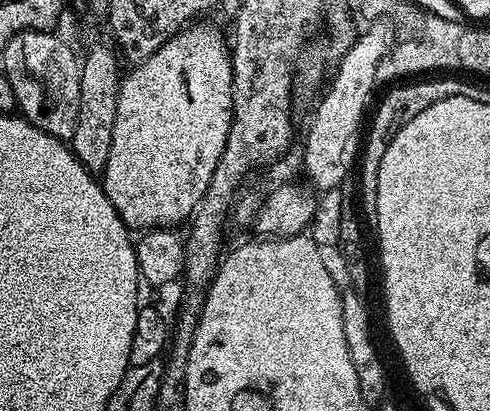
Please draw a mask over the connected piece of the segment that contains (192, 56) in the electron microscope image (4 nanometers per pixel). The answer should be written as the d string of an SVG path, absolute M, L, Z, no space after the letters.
M194 23L170 37L156 50L152 56L137 62L129 74L123 76L120 95L116 103L116 127L112 131L112 155L108 155L108 163L101 178L102 189L106 192L106 200L109 208L116 212L117 220L131 230L147 231L161 229L163 227L178 227L182 220L187 218L197 209L198 204L204 199L208 187L212 183L212 175L220 163L220 155L226 146L226 140L230 134L230 124L234 118L234 63L232 49L228 44L228 37L221 33L214 25L202 25L206 23Z

